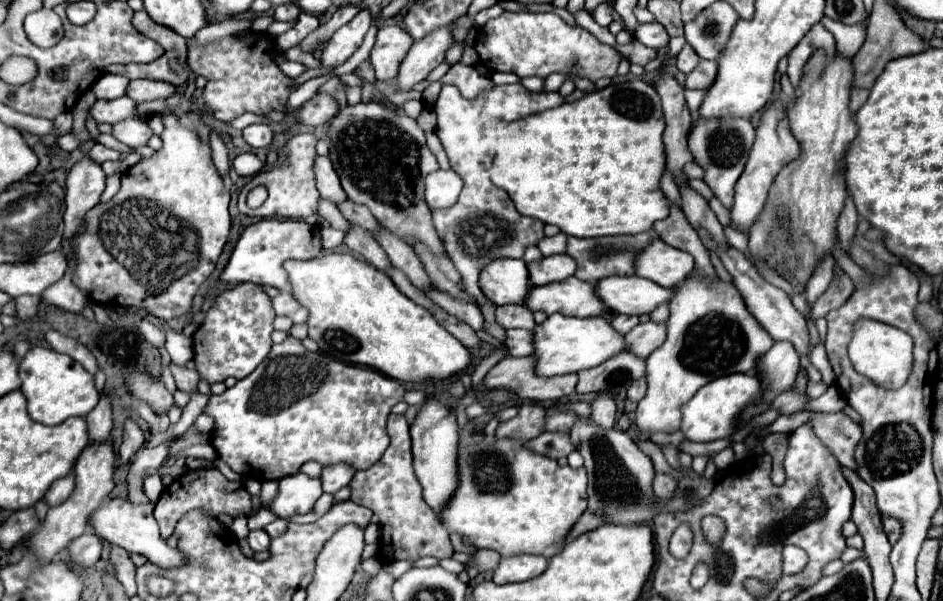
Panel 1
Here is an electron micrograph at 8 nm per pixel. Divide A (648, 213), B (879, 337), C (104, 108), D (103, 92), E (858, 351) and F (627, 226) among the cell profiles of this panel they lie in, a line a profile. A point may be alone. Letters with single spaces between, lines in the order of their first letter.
A F
B E
C
D

